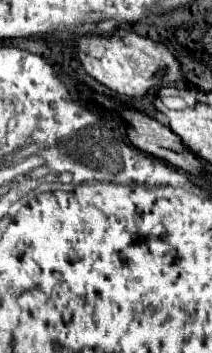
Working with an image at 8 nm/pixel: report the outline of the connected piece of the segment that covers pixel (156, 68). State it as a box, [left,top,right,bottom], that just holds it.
[76,29,184,97]

